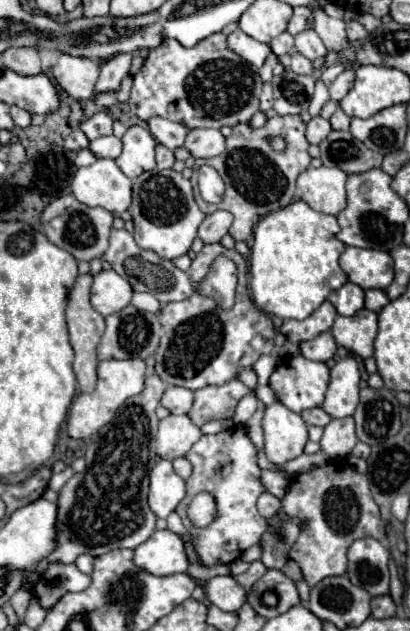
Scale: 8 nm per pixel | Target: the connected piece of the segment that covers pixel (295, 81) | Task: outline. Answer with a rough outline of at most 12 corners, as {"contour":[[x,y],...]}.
{"contour":[[318,73],[272,79],[278,115],[308,111]]}

